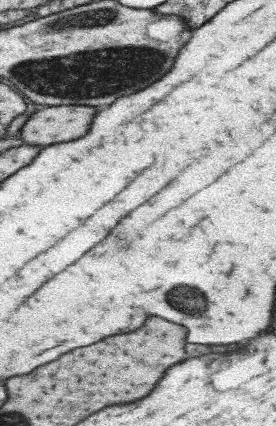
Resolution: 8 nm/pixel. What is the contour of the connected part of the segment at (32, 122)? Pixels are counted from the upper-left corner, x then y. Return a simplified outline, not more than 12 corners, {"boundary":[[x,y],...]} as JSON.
{"boundary":[[45,107],[20,128],[26,145],[84,136],[98,108]]}

